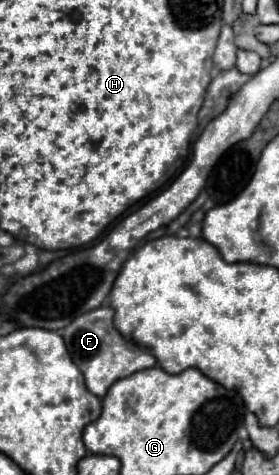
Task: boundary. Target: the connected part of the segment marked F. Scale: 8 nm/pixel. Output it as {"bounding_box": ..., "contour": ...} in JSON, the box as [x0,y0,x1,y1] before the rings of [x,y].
{"bounding_box":[62,307,156,399],"contour":[[[98,307],[96,311],[88,311],[88,315],[80,315],[80,319],[74,319],[68,327],[62,329],[62,337],[68,347],[68,353],[84,373],[86,387],[100,399],[106,395],[106,391],[114,381],[156,365],[156,359],[152,353],[148,353],[146,349],[142,349],[132,341],[126,341],[114,329],[112,317],[114,317],[112,307]]]}

